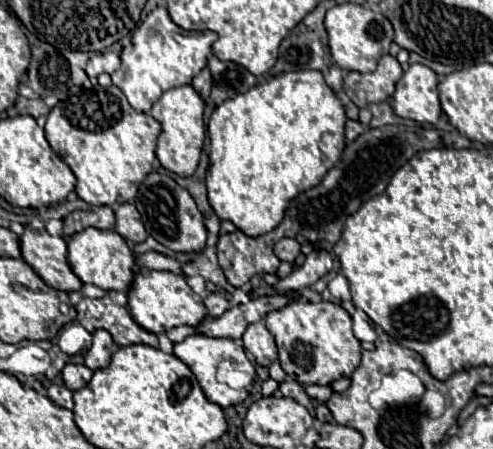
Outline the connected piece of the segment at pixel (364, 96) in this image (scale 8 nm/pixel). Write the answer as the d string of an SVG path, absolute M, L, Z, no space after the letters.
M385 54L379 60L375 72L347 72L343 78L343 90L351 98L351 102L355 102L359 108L365 108L365 104L389 100L401 74L403 70L397 58Z

